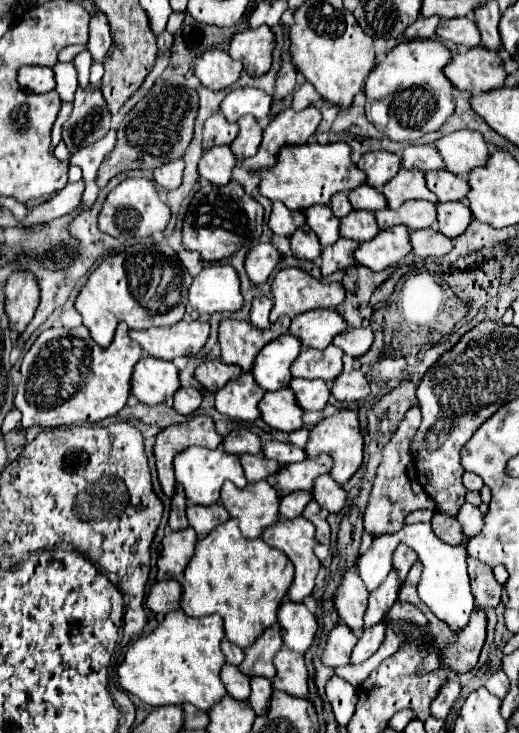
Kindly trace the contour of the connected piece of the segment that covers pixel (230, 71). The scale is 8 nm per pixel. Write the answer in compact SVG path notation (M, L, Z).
M211 48L203 52L195 64L195 76L205 88L223 90L235 84L241 76L243 64L233 60L225 50Z

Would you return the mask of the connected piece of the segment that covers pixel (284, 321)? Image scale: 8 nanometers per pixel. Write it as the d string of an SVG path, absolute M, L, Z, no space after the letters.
M281 316L271 328L259 330L251 322L223 318L219 324L219 344L221 344L221 360L227 364L241 366L243 372L251 370L251 364L257 352L269 342L289 332L289 316Z

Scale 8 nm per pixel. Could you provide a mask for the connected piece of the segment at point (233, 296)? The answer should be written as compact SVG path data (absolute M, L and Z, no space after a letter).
M213 264L201 270L199 276L193 278L193 284L189 286L189 312L195 314L213 314L213 312L237 312L243 306L243 296L239 290L239 278L237 272L231 266L225 264Z

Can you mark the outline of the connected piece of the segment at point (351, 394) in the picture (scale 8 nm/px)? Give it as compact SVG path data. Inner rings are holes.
M361 370L341 372L331 382L331 396L337 402L351 402L351 400L363 400L369 394L369 382L365 380L365 374Z

